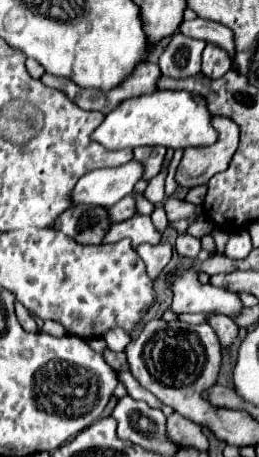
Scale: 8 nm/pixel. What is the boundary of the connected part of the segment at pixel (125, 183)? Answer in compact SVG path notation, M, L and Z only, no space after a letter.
M135 159L119 167L89 171L75 185L73 205L85 203L111 207L133 191L135 183L143 177L143 173L145 173L143 163Z

